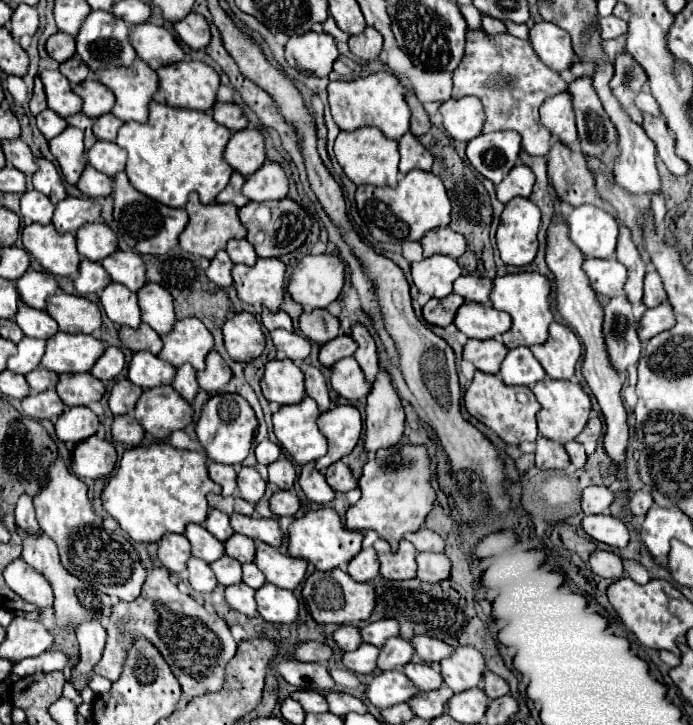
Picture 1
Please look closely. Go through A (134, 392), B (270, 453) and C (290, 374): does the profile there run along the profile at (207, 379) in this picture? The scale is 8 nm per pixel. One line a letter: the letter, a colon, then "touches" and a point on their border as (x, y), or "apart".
A: apart
B: apart
C: apart

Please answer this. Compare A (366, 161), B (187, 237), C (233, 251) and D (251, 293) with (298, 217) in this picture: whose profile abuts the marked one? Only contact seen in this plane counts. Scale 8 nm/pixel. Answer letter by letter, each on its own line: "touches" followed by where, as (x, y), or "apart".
A: apart
B: touches (242, 224)
C: touches (252, 246)
D: touches (269, 257)

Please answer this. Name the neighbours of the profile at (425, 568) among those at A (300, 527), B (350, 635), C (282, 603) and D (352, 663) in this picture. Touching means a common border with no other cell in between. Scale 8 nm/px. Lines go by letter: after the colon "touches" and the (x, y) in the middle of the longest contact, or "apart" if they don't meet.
A: apart
B: apart
C: apart
D: apart

